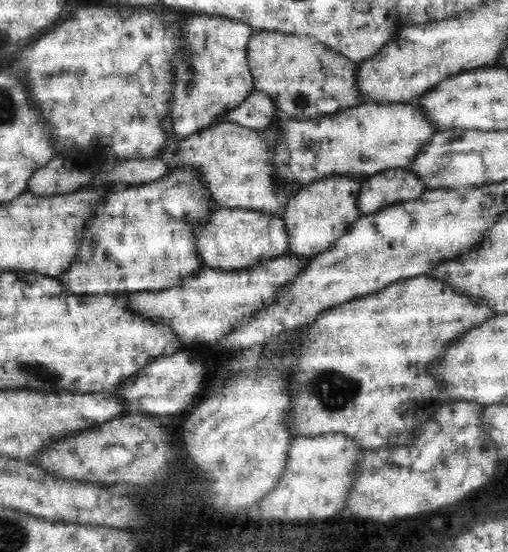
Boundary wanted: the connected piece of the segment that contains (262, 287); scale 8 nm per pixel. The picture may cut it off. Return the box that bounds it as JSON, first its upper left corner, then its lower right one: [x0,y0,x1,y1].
[128,252,312,348]

